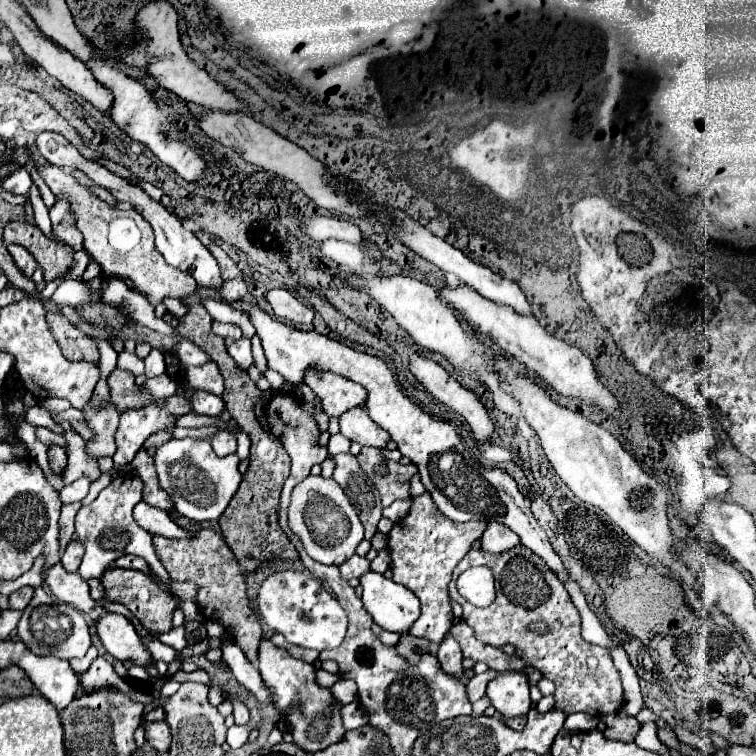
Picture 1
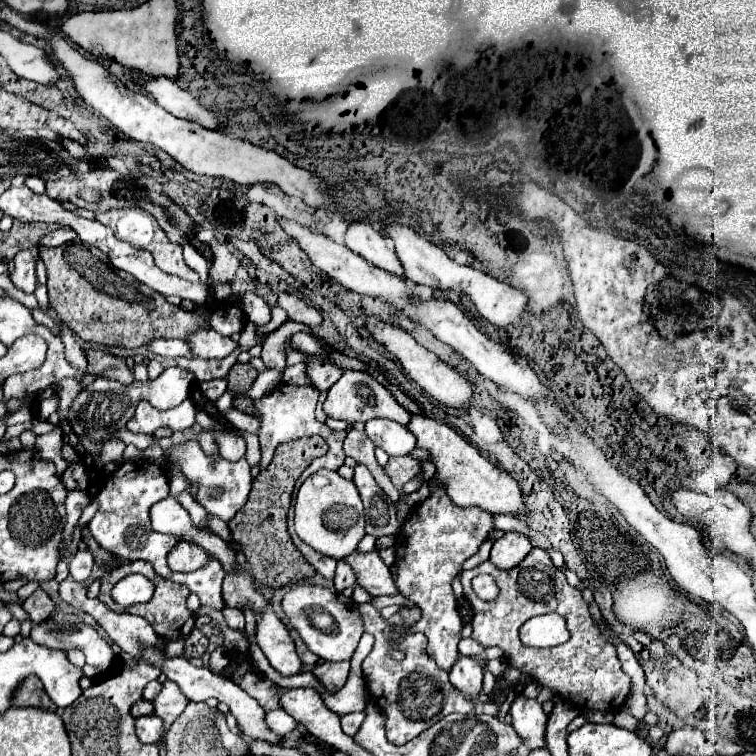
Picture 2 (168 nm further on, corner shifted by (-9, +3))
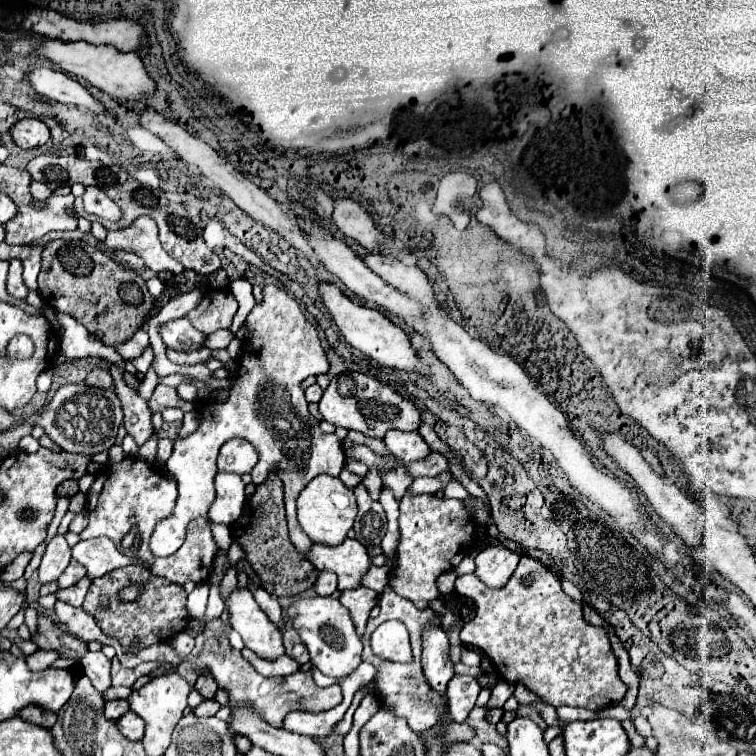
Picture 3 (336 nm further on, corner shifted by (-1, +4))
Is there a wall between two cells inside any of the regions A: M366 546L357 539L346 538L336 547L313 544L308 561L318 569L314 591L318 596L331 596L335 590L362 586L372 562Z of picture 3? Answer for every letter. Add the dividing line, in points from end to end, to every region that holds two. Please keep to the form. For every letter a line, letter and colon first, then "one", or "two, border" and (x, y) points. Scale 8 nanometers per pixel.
A: two, border (319, 572), (321, 570), (332, 571), (337, 577), (338, 588)

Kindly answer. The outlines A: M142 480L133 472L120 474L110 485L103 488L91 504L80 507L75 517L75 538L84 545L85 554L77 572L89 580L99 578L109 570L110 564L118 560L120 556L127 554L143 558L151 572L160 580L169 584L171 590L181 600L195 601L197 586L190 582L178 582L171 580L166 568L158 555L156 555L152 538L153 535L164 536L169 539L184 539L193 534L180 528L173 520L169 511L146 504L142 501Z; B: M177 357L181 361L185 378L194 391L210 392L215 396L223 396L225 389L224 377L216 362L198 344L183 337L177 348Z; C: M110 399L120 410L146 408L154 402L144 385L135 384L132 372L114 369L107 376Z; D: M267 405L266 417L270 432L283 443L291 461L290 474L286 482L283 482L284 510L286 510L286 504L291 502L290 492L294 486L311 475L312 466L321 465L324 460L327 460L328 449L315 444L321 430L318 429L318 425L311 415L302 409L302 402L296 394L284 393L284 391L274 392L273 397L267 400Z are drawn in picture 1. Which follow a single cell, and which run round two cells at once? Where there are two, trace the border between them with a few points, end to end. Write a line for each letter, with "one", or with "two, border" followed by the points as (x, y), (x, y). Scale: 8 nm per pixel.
A: two, border (141, 501), (132, 509), (132, 516), (141, 527), (152, 535)
B: two, border (211, 361), (197, 365), (183, 368)
C: one
D: one

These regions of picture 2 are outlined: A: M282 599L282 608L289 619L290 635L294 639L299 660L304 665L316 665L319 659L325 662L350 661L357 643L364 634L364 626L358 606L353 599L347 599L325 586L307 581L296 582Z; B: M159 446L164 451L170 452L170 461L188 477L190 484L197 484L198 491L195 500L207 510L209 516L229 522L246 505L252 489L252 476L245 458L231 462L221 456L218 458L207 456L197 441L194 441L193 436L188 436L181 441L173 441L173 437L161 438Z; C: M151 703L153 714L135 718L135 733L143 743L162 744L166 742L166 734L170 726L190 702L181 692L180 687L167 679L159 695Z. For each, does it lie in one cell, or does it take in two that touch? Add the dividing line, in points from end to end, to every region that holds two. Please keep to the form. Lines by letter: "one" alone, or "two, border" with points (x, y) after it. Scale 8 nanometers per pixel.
A: two, border (290, 627), (297, 631), (304, 644), (319, 658)
B: one
C: two, border (153, 714), (162, 721), (159, 743)

